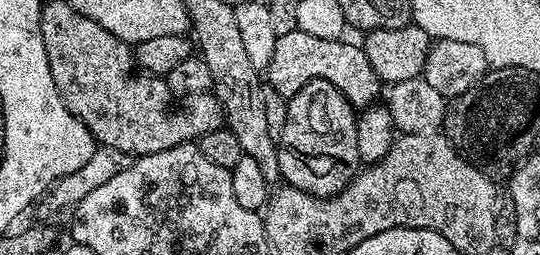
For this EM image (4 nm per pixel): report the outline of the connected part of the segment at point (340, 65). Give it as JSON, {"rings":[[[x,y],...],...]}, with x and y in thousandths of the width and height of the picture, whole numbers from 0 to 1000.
{"rings":[[[543,118],[531,133],[517,133],[511,192],[504,200],[504,235],[493,263],[489,290],[496,329],[511,345],[522,380],[537,388],[563,329],[591,306],[622,329],[633,373],[657,424],[676,424],[694,412],[702,396],[700,365],[709,365],[709,325],[700,318],[696,282],[689,282],[689,251],[681,251],[681,220],[669,176],[641,165],[633,149],[622,157],[593,157],[593,141],[570,141],[561,118]]]}

